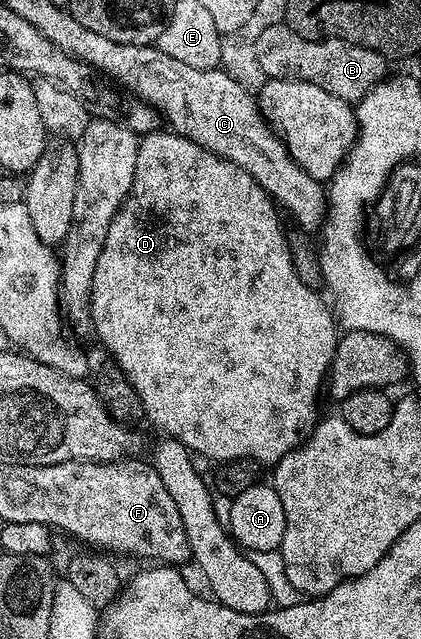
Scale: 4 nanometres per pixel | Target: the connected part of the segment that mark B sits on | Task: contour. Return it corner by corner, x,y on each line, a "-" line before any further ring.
284,23
267,27
259,35
256,54
259,55
260,67
269,79
292,77
295,81
315,83
315,87
323,87
323,91
339,95
339,99
350,103
360,101
367,91
387,77
387,59
382,53
334,37
323,41
307,41

